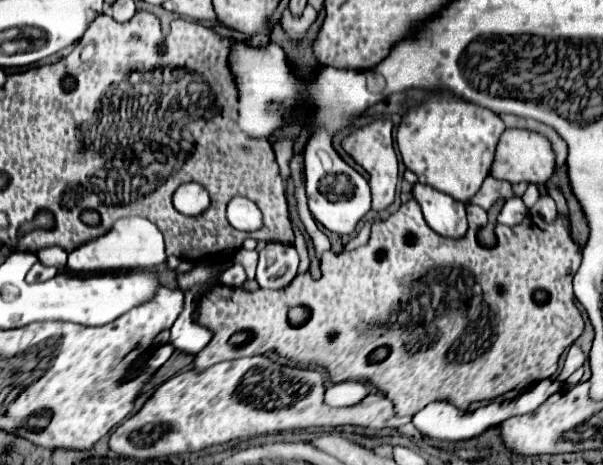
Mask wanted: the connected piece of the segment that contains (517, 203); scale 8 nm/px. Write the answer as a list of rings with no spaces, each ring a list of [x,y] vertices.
[[[512,197],[504,203],[500,215],[498,215],[498,223],[502,225],[508,225],[508,227],[514,227],[518,225],[522,219],[528,215],[524,201],[520,197]]]

